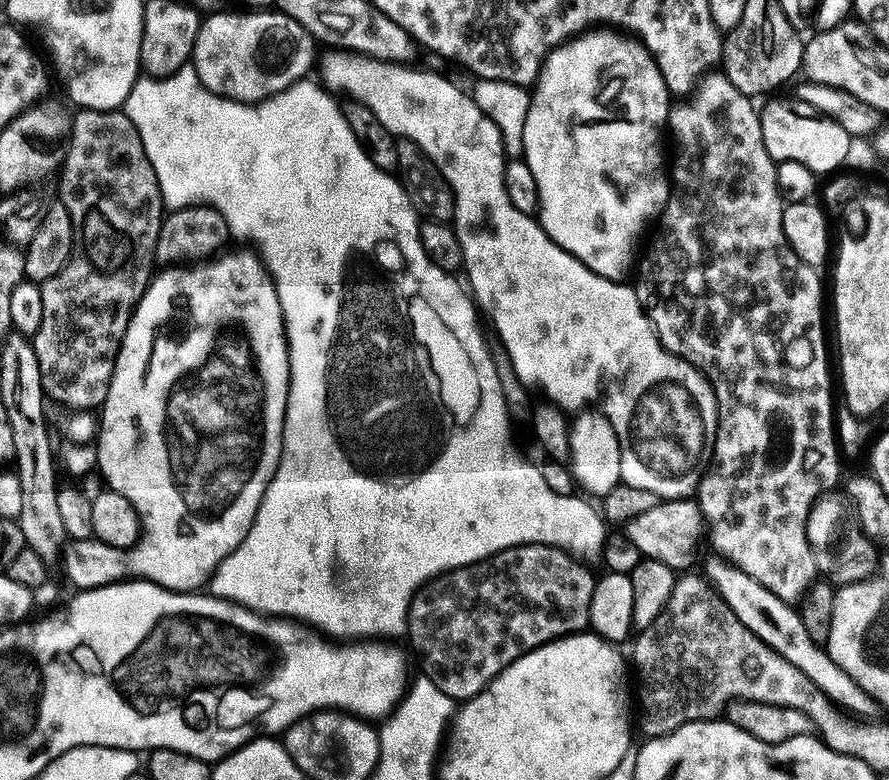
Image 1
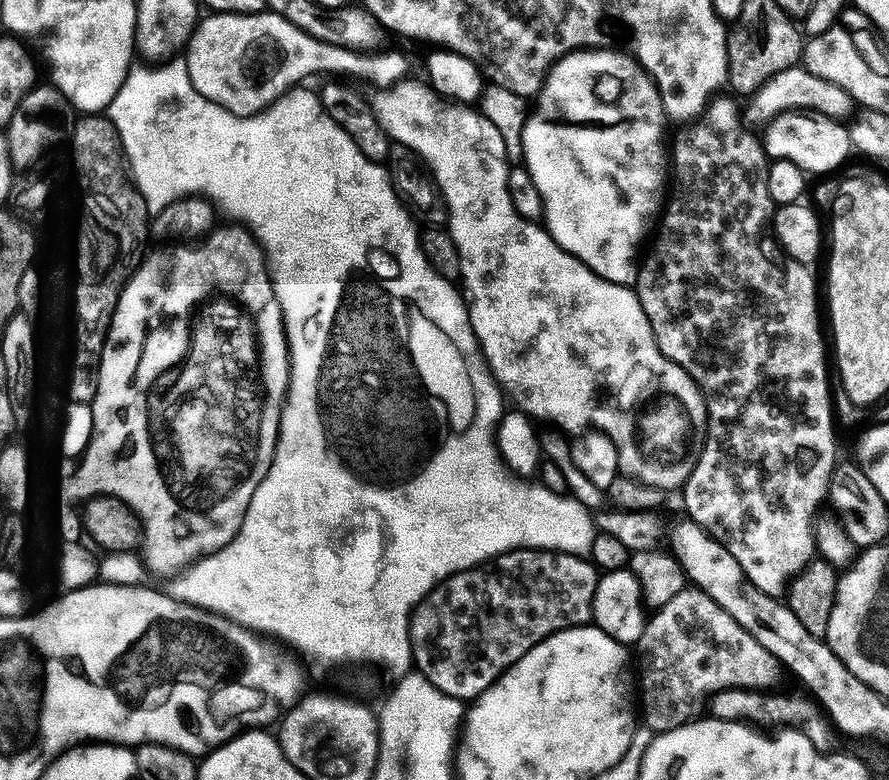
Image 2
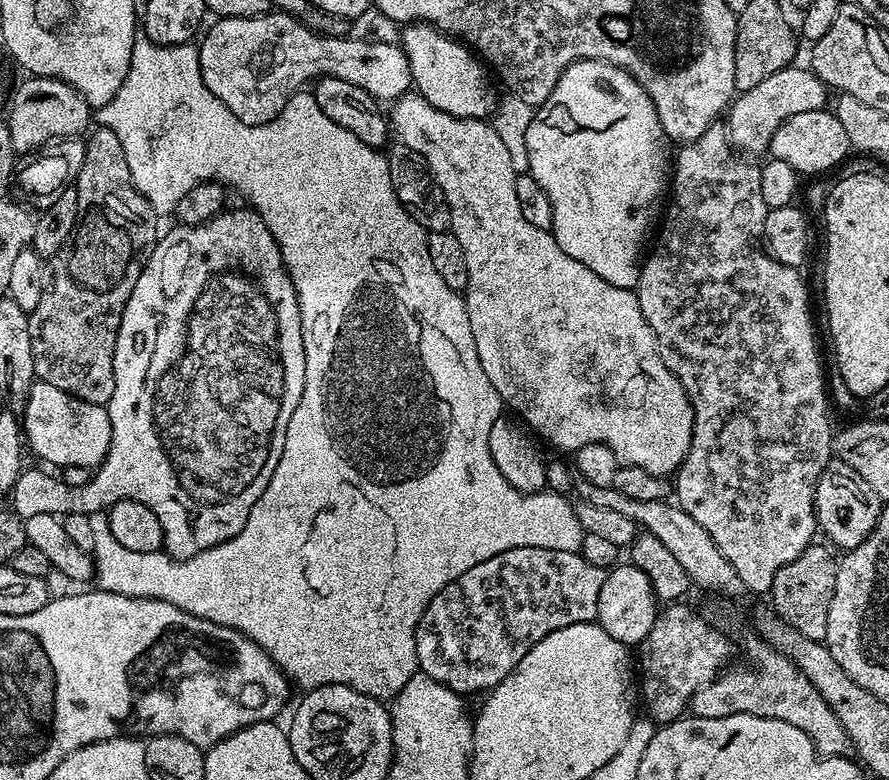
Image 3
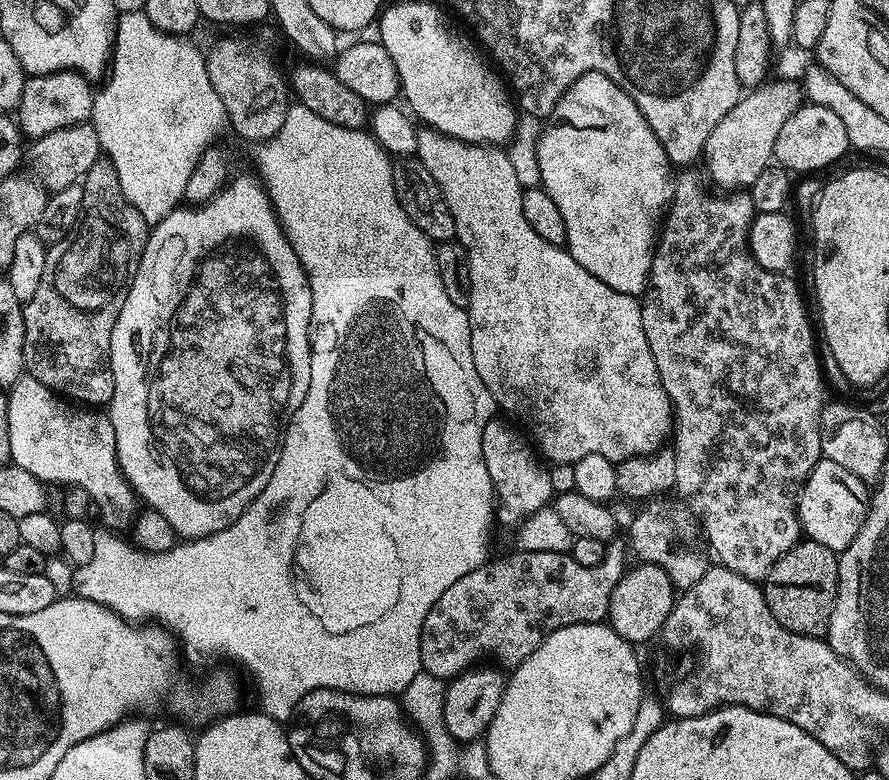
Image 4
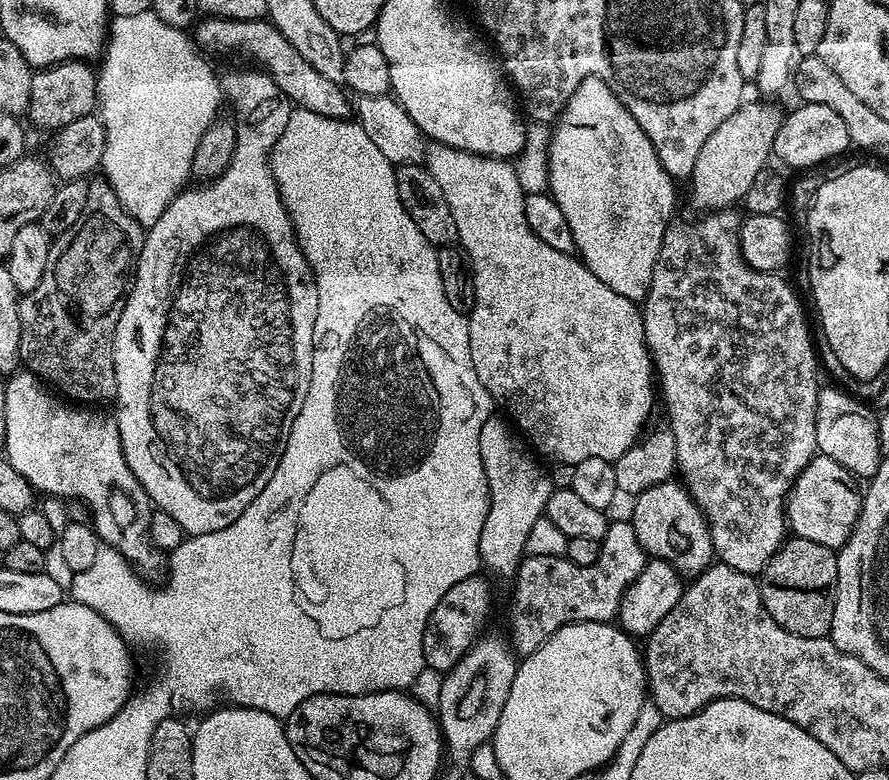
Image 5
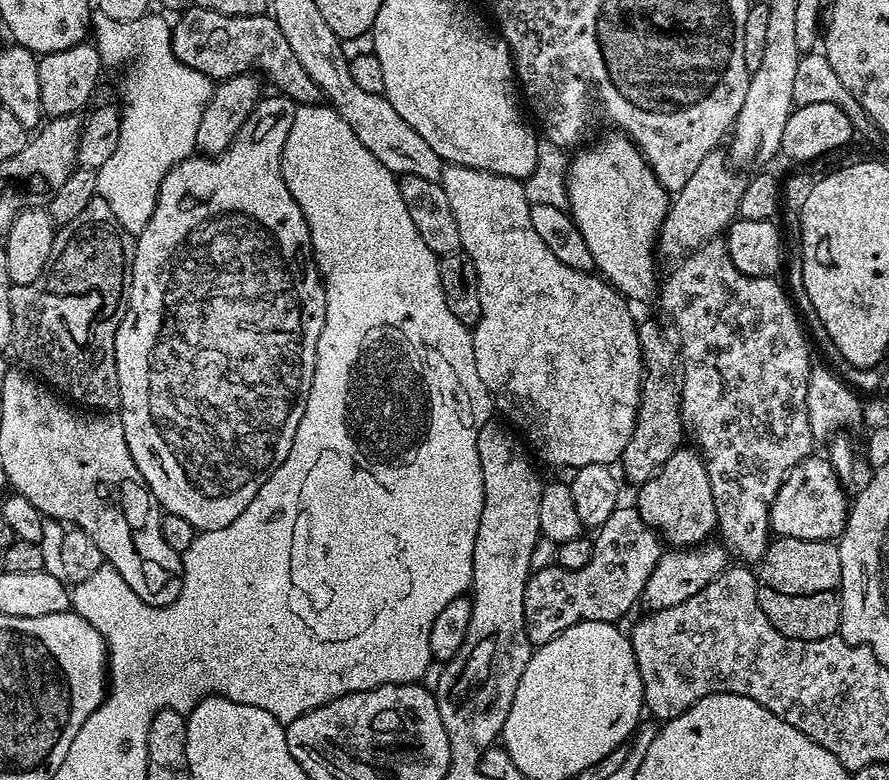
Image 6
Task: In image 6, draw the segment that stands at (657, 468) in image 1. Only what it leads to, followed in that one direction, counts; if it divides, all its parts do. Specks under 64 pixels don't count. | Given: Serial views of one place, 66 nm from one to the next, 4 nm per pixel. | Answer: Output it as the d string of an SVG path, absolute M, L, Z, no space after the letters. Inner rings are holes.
M457 164L441 167L439 181L442 190L446 190L450 210L454 210L454 222L458 222L461 249L464 255L470 258L470 262L474 262L474 270L478 270L478 294L482 298L482 314L471 329L474 366L478 366L478 378L482 378L486 390L492 395L495 411L501 417L508 416L507 423L523 437L527 447L537 457L540 455L546 463L553 464L553 469L559 470L562 466L581 468L591 464L615 465L619 461L622 450L626 450L626 442L630 442L630 434L634 430L634 422L640 405L640 381L644 379L644 359L638 342L640 329L638 320L632 317L632 312L628 309L629 301L599 275L592 272L579 272L570 266L562 266L562 262L554 258L550 246L546 246L546 242L538 238L538 233L530 222L532 205L528 203L521 181L505 176L495 176L493 172L483 172Z

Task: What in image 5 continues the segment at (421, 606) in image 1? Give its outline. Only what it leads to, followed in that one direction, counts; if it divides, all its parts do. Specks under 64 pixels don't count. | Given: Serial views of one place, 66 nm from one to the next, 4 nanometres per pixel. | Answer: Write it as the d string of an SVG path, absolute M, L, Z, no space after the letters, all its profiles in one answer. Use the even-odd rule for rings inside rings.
M613 519L608 525L603 540L600 541L598 562L590 566L574 566L567 555L563 556L529 556L525 555L516 568L512 584L512 605L508 608L508 628L512 631L510 644L521 657L529 656L538 646L542 646L562 626L598 622L606 624L617 619L624 591L632 585L634 578L642 574L646 563L644 547L634 534L634 526L627 519ZM474 575L458 582L458 586L450 586L450 590L442 594L442 602L434 606L426 622L422 654L425 665L435 672L441 674L449 672L471 650L472 645L485 631L484 623L487 622L488 611L492 608L492 592L488 589L487 582L480 579L479 575Z

